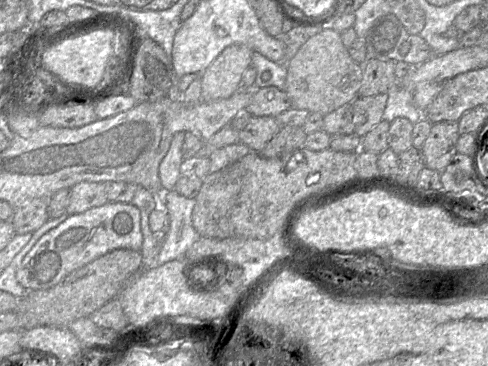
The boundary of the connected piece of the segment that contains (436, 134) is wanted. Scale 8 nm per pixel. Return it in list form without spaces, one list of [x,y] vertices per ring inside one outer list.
[[[432,123],[430,134],[421,148],[425,166],[443,172],[457,154],[456,145],[460,135],[457,123]]]

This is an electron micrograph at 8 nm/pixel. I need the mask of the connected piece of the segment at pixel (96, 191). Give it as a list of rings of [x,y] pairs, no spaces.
[[[80,182],[70,188],[70,203],[66,213],[83,213],[90,208],[99,207],[108,202],[106,184],[101,182]]]

